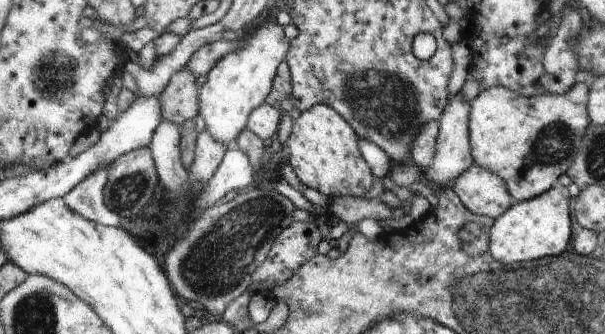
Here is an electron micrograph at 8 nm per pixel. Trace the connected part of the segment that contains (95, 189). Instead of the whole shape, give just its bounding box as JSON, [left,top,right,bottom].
[63,165,121,227]

